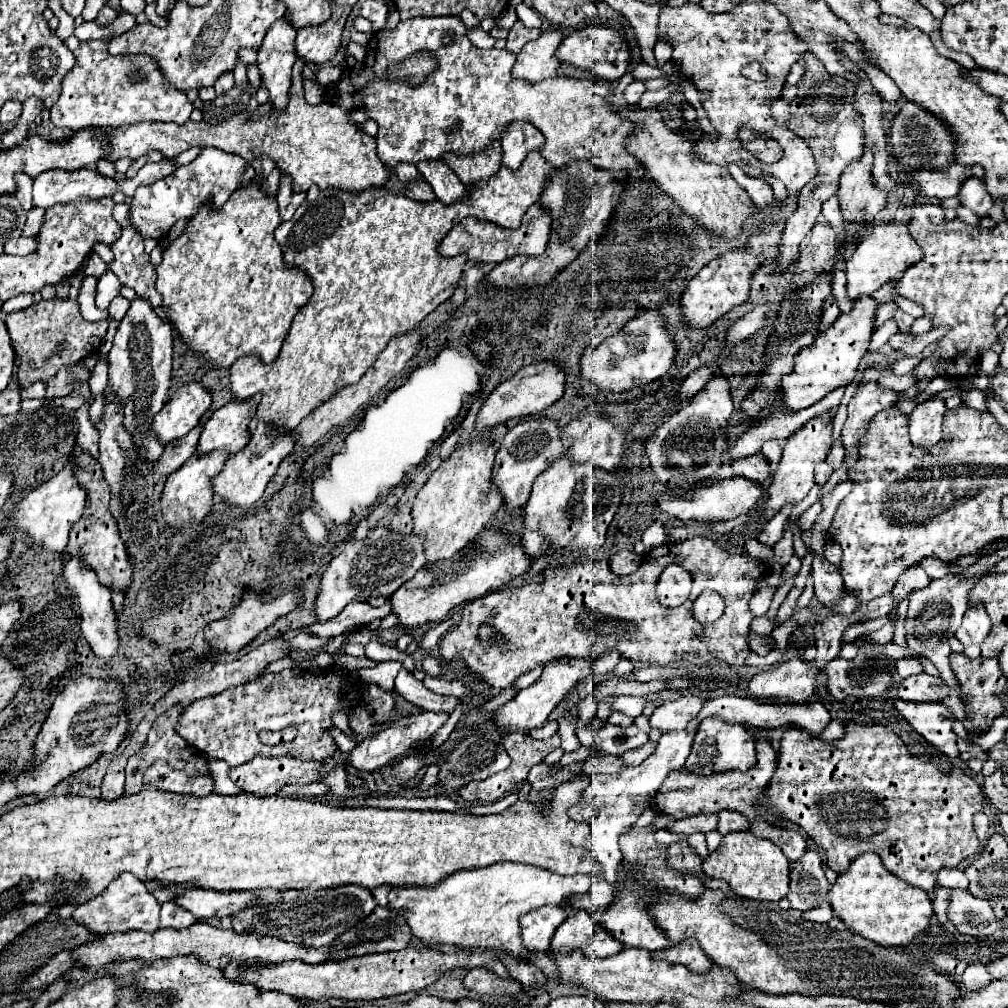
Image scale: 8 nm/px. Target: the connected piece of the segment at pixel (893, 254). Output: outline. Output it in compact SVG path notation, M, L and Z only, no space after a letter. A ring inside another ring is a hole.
M881 223L867 237L857 243L855 253L847 259L847 295L851 301L861 295L871 295L875 289L885 285L889 279L901 275L909 265L917 263L923 257L923 251L917 247L905 223Z

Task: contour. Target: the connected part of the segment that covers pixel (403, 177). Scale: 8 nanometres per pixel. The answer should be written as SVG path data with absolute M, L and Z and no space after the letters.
M400 163L394 168L394 172L402 182L409 182L419 178L421 175L414 164Z

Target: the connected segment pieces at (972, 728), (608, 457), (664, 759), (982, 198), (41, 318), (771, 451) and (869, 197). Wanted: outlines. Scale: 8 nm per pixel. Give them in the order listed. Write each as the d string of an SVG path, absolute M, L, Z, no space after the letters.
M951 653L949 659L951 659L953 673L959 679L961 687L963 687L963 693L965 693L965 697L969 701L969 713L967 713L969 721L963 723L965 729L969 733L987 731L987 727L991 725L991 721L1003 713L1003 707L1005 707L1003 699L1007 695L1007 689L1005 689L1007 679L1001 675L997 659L983 659L983 657L979 657L979 659L967 659L961 653Z
M587 411L583 413L581 417L573 419L569 425L565 425L561 429L561 439L571 439L571 447L567 451L569 455L569 461L575 463L575 465L581 465L581 463L593 463L605 471L613 471L621 457L623 457L623 451L627 449L625 445L625 435L619 433L609 421L605 421L597 411Z
M693 717L689 721L689 727L681 731L667 731L661 735L657 749L653 755L649 755L639 767L627 767L613 775L593 775L587 791L583 793L581 801L573 807L569 807L569 817L573 821L587 821L593 829L593 853L599 861L599 867L603 871L603 877L607 883L617 881L617 869L621 863L621 851L617 837L625 833L637 817L649 807L653 795L657 795L661 783L667 779L669 771L681 769L689 751L691 751L691 739L695 737L695 731L701 723L701 717Z
M969 177L963 181L959 195L957 195L959 203L963 207L969 207L971 211L975 211L979 217L987 217L989 209L993 205L993 197L989 195L989 191L985 189L983 181L977 177Z
M53 299L35 303L23 311L7 315L5 325L11 333L15 353L21 361L17 377L23 389L33 385L35 381L49 383L49 379L53 379L53 375L57 375L61 367L69 367L69 363L79 363L87 355L97 351L107 331L107 321L89 323L81 317L77 299Z
M770 439L763 443L761 453L767 457L767 460L772 466L779 463L783 451L783 441Z
M867 149L863 157L851 163L841 175L837 197L841 205L841 215L847 223L863 225L875 219L887 203L885 193L879 191L871 179L871 165L873 153L871 149Z

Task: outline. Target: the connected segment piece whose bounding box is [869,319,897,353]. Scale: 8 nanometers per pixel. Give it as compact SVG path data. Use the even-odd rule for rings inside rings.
M889 319L885 325L881 325L879 329L875 329L875 333L873 333L873 337L871 337L869 353L873 353L873 351L881 349L881 347L889 341L889 337L891 337L895 331L897 331L897 323L895 323L893 319Z

